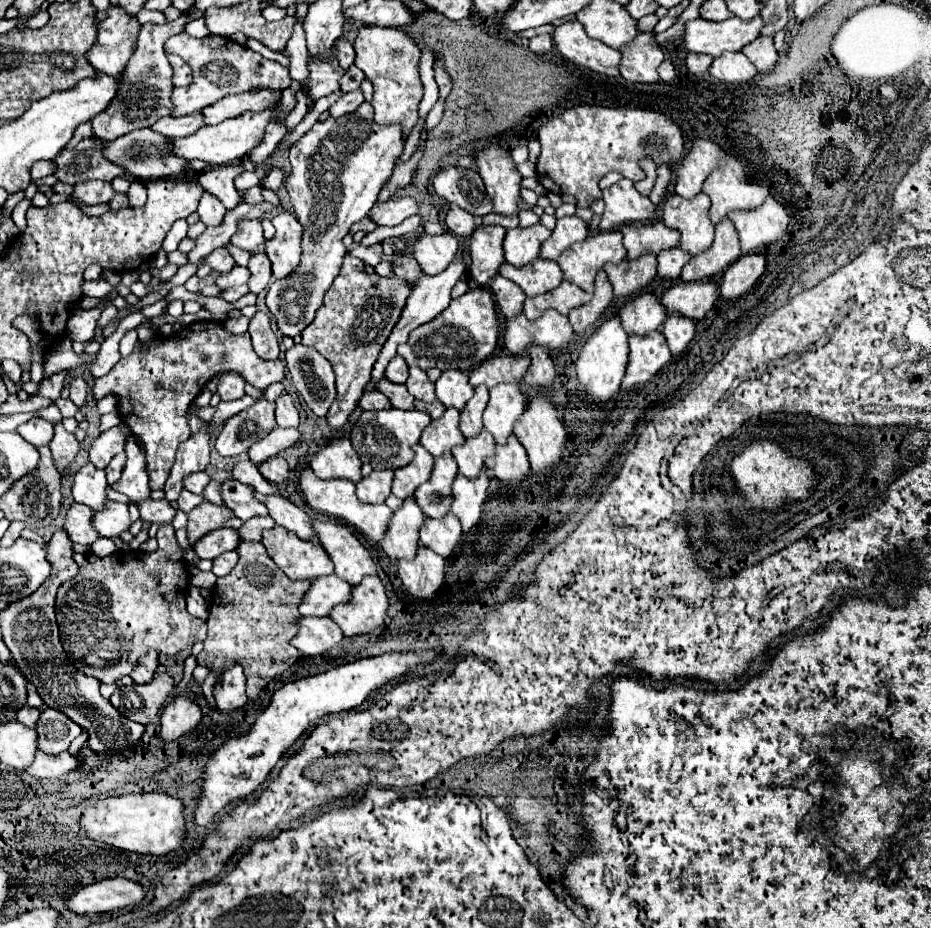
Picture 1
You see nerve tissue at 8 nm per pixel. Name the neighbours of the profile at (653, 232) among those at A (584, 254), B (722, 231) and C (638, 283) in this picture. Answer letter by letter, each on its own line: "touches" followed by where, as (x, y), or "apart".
A: touches (623, 242)
B: apart
C: touches (642, 253)

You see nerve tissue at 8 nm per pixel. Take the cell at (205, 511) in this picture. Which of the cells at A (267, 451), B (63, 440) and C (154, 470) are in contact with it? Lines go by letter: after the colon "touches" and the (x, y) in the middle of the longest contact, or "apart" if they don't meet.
A: apart
B: apart
C: apart

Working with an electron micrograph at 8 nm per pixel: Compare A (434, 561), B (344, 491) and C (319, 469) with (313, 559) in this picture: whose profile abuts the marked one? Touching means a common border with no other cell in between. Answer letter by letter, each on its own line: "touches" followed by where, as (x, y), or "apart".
A: apart
B: apart
C: apart

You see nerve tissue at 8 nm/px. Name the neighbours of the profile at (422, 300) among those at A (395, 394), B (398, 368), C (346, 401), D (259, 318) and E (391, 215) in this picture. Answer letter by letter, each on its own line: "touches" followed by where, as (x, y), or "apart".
A: touches (377, 380)
B: touches (387, 364)
C: touches (388, 337)
D: apart
E: apart

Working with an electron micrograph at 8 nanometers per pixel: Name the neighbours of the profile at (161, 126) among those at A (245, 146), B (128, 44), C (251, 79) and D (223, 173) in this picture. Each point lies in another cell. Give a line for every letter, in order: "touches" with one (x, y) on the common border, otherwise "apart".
A: touches (186, 135)
B: apart
C: touches (184, 115)
D: apart

